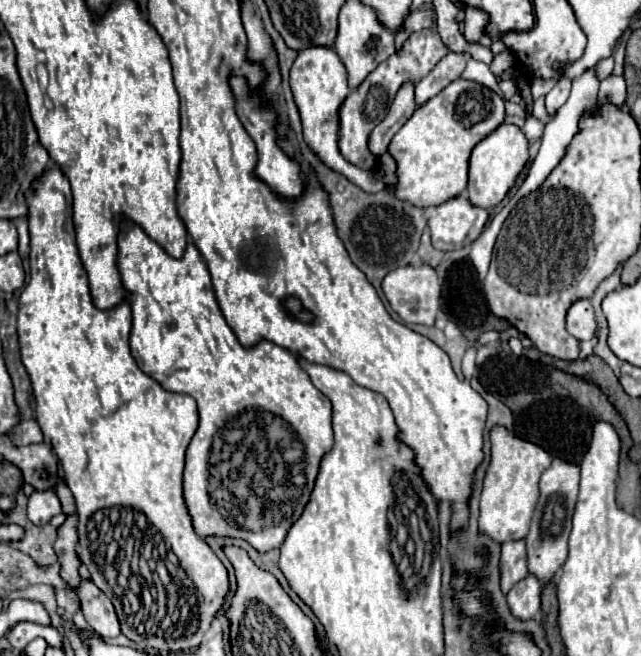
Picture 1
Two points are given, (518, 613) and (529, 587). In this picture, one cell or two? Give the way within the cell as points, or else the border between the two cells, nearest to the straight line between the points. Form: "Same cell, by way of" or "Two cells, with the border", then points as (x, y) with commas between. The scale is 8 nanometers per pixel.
Same cell, by way of (521, 600)

